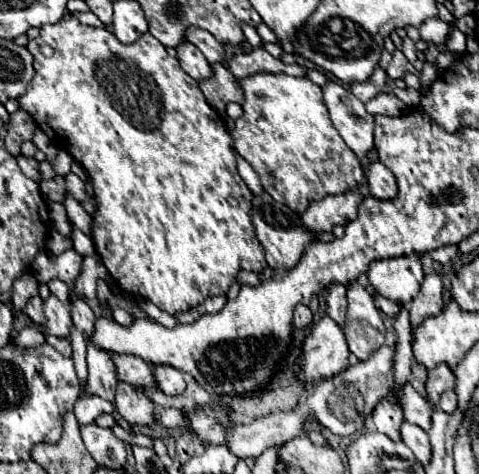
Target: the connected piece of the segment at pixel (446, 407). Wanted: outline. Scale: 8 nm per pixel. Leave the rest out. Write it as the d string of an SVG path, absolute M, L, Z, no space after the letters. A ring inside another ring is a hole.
M445 391L445 393L441 395L439 409L451 413L451 411L455 411L455 407L457 407L457 395L455 395L455 391Z

